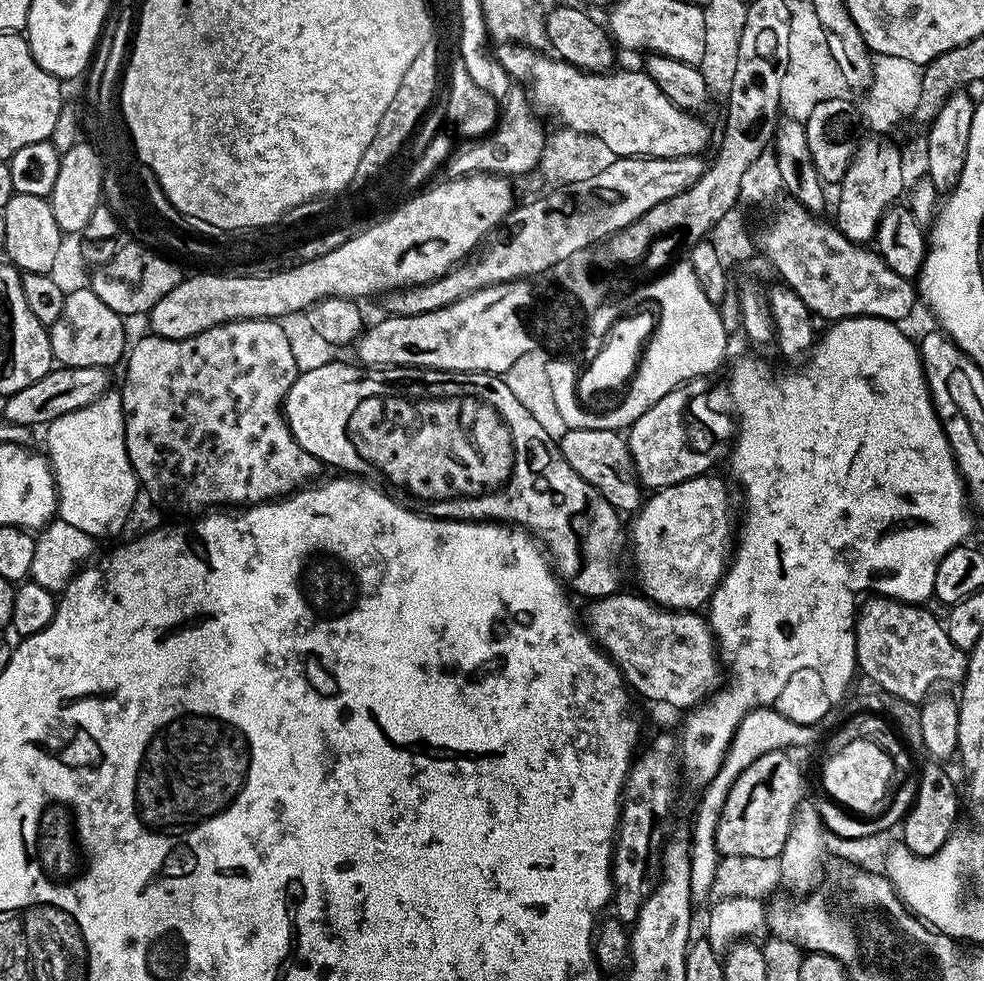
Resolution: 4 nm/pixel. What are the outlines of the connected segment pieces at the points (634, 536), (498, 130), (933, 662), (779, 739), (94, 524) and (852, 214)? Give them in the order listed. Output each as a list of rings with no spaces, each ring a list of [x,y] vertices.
[[[713,474],[695,476],[674,486],[655,489],[631,517],[632,529],[626,532],[630,545],[630,560],[636,563],[639,591],[647,600],[674,612],[695,612],[712,599],[714,590],[724,577],[734,551],[734,520],[732,524],[732,496],[728,488]]]
[[[512,86],[512,89],[504,96],[504,102],[499,105],[499,117],[490,135],[472,138],[460,153],[448,156],[446,161],[447,175],[475,176],[487,174],[489,176],[506,176],[517,178],[527,172],[536,172],[540,167],[546,131],[540,125],[541,117],[537,115],[528,98],[527,91],[520,86]]]
[[[875,594],[867,597],[868,601],[859,605],[856,613],[856,662],[861,673],[865,672],[874,683],[875,686],[881,693],[888,693],[890,695],[897,696],[900,699],[904,699],[906,702],[919,705],[921,702],[929,699],[931,690],[935,684],[940,684],[943,680],[956,680],[955,682],[963,681],[966,670],[968,669],[968,652],[963,648],[954,646],[954,642],[950,642],[950,634],[948,633],[947,627],[932,612],[927,612],[927,607],[919,604],[904,604],[900,600],[892,600],[889,596],[877,596]]]
[[[765,706],[755,708],[739,724],[738,730],[728,748],[727,756],[723,760],[720,771],[711,780],[710,784],[703,787],[700,802],[694,814],[694,826],[690,835],[689,852],[691,854],[691,900],[693,905],[700,906],[712,895],[714,878],[717,866],[722,859],[717,850],[717,828],[721,821],[722,808],[725,806],[726,796],[729,794],[733,782],[742,771],[746,770],[754,760],[772,751],[788,750],[790,746],[808,744],[812,740],[813,729],[809,725],[798,724],[783,711],[776,711],[775,707]]]
[[[109,390],[92,402],[90,406],[83,407],[82,410],[70,411],[69,414],[64,414],[61,418],[56,418],[54,422],[45,427],[44,432],[46,432],[46,446],[44,446],[44,448],[49,459],[49,464],[52,466],[55,474],[57,486],[57,515],[59,519],[75,526],[77,529],[82,530],[82,532],[86,532],[86,534],[93,538],[108,536],[120,531],[134,506],[137,494],[140,494],[139,480],[136,472],[133,470],[128,451],[126,450],[123,395],[119,391]]]
[[[869,134],[865,140],[861,139],[856,145],[856,150],[852,154],[852,161],[846,170],[846,174],[840,179],[838,191],[840,197],[836,200],[836,217],[834,223],[837,230],[846,238],[850,238],[856,244],[867,245],[869,241],[875,237],[880,219],[885,210],[891,204],[897,203],[901,199],[902,194],[905,195],[906,189],[902,182],[902,158],[900,157],[901,149],[892,145],[887,135]]]

